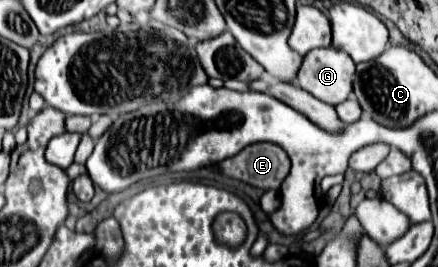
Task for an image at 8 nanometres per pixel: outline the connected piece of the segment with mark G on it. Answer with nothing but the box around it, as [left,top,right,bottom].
[297,46,355,106]

